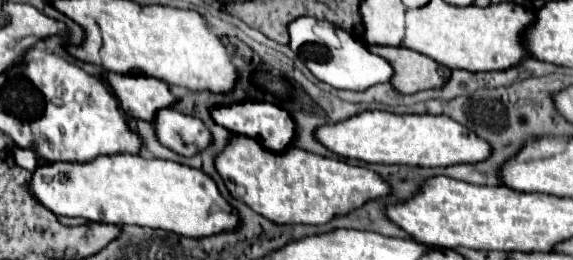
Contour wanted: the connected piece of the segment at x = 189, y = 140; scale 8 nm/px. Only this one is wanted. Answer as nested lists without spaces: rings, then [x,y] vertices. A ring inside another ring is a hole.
[[[172,108],[158,110],[154,116],[154,130],[158,142],[182,156],[194,156],[210,144],[210,132],[202,120]]]

